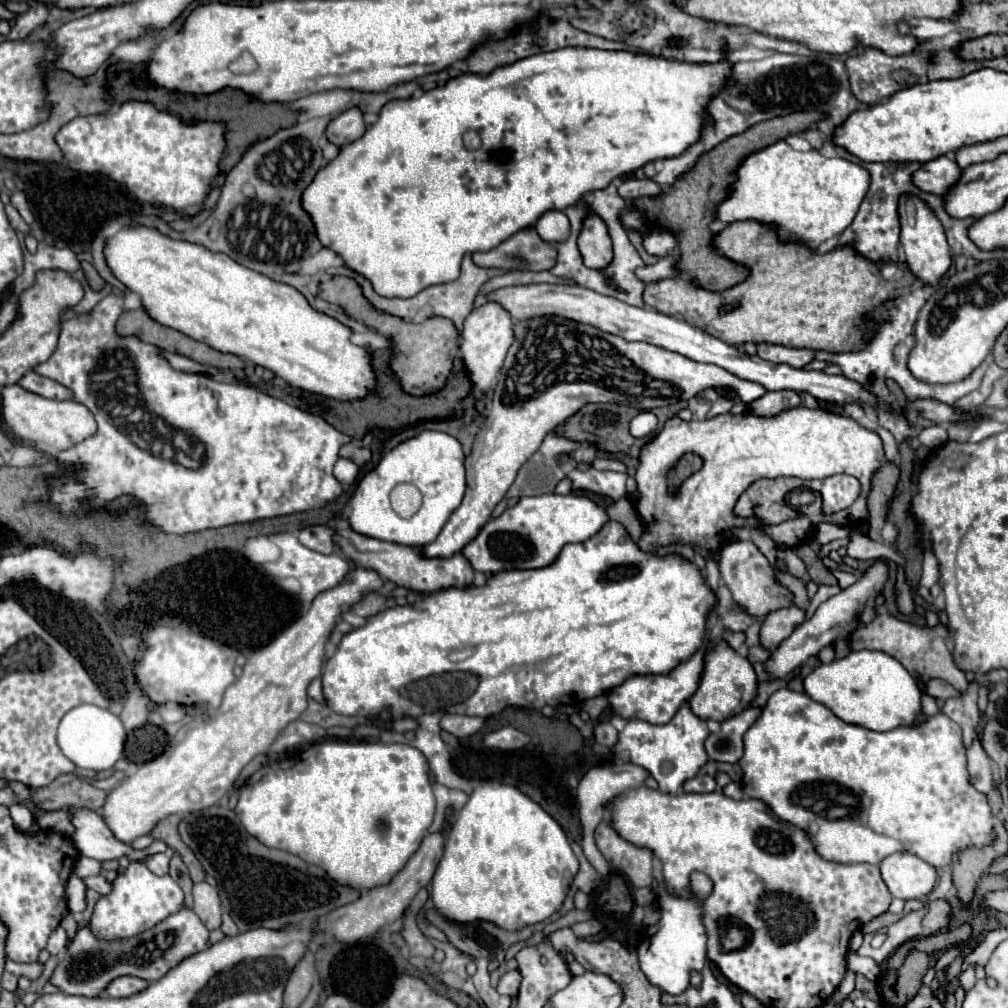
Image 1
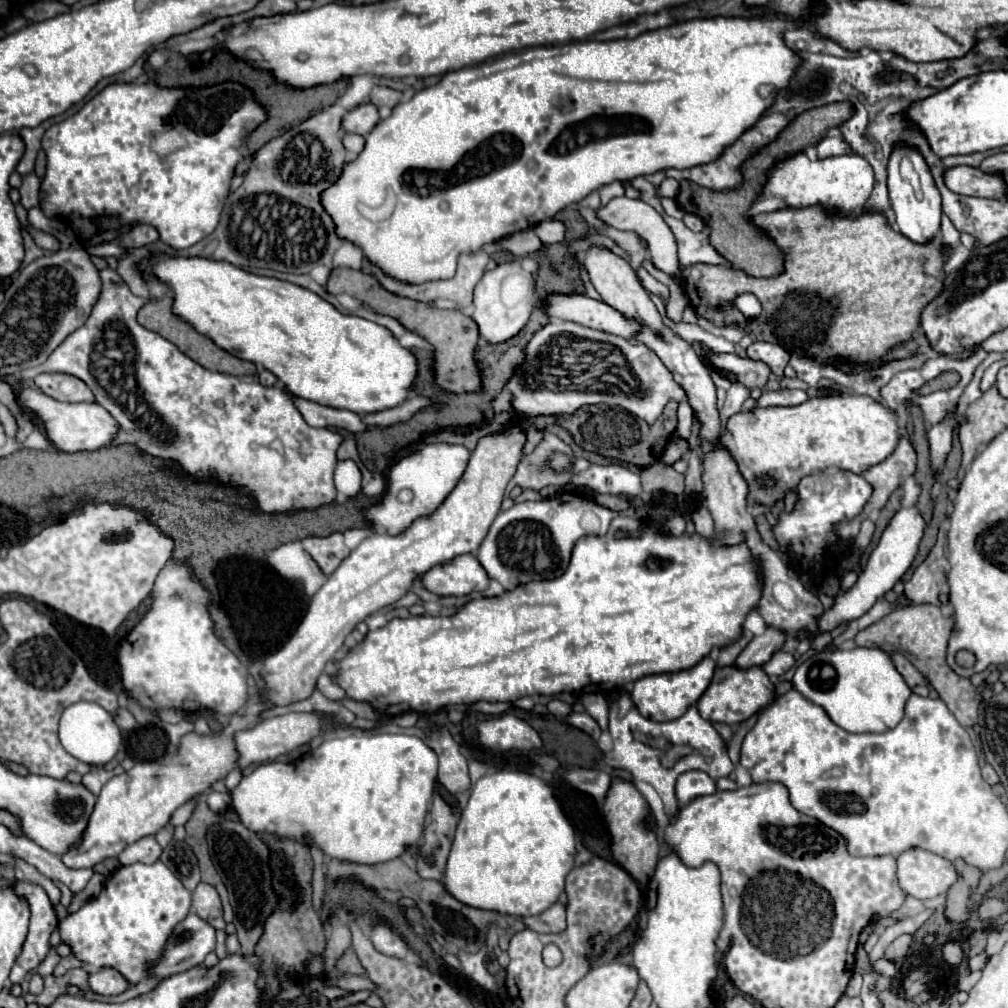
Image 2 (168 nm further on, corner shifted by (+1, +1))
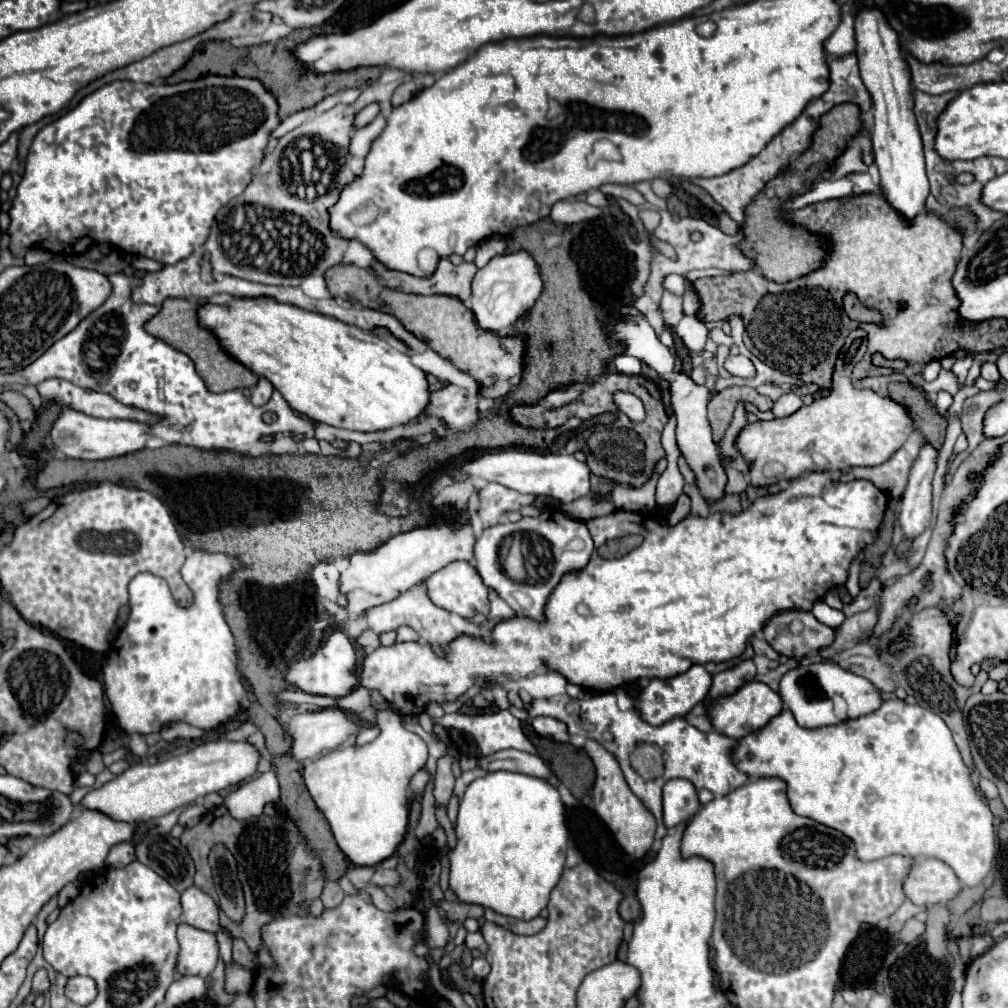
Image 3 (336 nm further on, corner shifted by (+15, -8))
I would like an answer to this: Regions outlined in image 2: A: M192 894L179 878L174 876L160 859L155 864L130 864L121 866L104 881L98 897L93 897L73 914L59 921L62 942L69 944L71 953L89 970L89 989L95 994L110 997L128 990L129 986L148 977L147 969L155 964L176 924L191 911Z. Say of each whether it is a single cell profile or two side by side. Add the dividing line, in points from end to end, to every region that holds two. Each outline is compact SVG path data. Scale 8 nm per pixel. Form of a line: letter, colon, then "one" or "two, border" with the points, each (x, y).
A: two, border (90, 970), (102, 966), (113, 967), (130, 984)

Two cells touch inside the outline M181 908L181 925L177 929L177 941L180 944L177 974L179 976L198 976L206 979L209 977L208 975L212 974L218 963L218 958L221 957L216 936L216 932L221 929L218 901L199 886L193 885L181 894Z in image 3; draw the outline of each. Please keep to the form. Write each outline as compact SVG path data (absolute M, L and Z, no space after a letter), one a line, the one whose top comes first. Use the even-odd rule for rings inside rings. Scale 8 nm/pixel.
M199 886L188 887L181 894L181 922L216 934L220 931L219 904L217 899Z
M181 922L177 929L177 941L180 944L177 974L209 977L221 957L216 934Z

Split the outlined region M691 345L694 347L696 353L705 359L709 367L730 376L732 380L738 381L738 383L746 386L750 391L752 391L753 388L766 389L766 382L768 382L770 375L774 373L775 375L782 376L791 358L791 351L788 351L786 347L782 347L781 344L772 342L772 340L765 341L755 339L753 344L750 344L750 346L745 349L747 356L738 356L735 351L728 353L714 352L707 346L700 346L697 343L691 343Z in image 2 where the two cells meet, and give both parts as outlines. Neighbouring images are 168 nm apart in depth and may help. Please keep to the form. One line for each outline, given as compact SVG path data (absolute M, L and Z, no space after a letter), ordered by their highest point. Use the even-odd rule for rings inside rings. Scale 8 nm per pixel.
M755 339L753 344L750 344L745 351L750 358L762 360L770 366L772 373L780 376L783 375L791 358L791 351L788 351L786 347L782 347L781 344L772 342L772 340Z
M697 343L691 345L712 369L730 376L732 380L738 381L750 391L753 388L766 389L766 382L772 372L770 366L762 360L754 360L748 355L738 356L735 351L714 352L707 346L700 346Z

